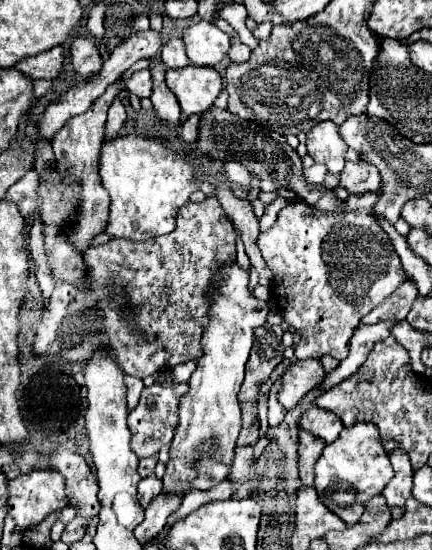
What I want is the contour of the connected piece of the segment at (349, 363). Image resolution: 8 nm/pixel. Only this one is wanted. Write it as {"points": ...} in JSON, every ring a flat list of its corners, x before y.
{"points":[[387,320,387,322,377,322,377,324,363,324,355,330,355,336,351,338,351,350,349,356,331,372,325,376,321,388,329,390,331,386,339,384,341,380,345,380,347,376,351,376,353,372,359,370,359,366,367,360,367,354,371,352,373,344,387,338,391,332,391,326,395,326,395,320]]}

